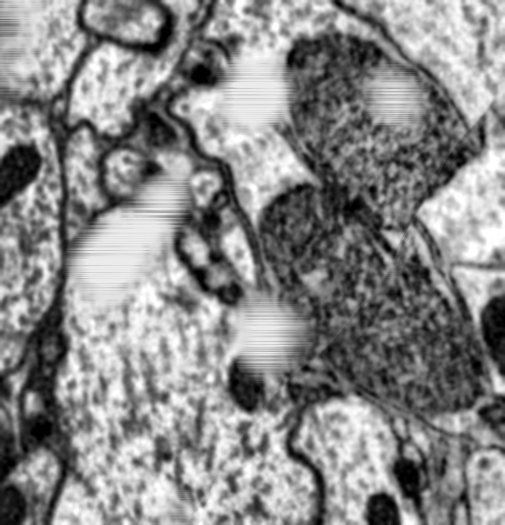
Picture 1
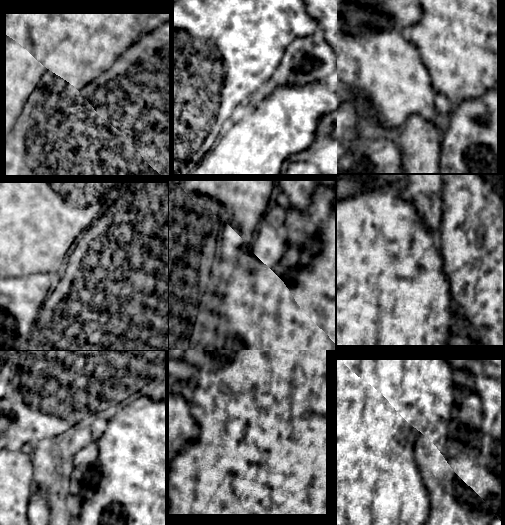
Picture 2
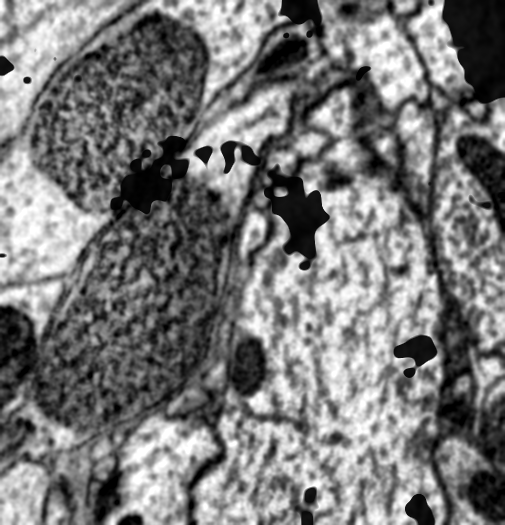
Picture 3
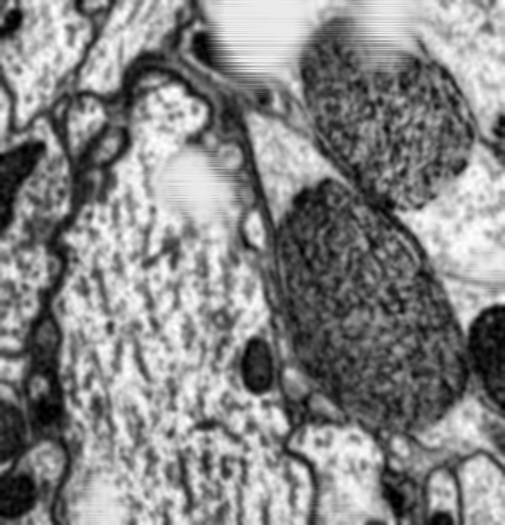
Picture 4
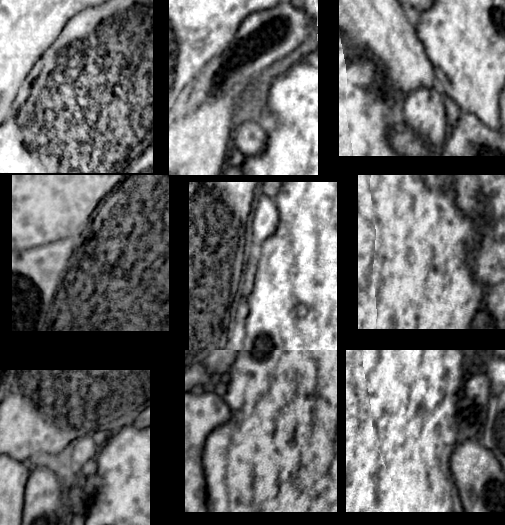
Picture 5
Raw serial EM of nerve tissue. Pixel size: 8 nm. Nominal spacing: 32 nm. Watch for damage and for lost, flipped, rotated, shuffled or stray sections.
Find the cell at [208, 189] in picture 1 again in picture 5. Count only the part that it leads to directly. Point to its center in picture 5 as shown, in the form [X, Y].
[249, 139]

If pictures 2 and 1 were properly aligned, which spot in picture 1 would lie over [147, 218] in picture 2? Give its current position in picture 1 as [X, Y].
[332, 240]

